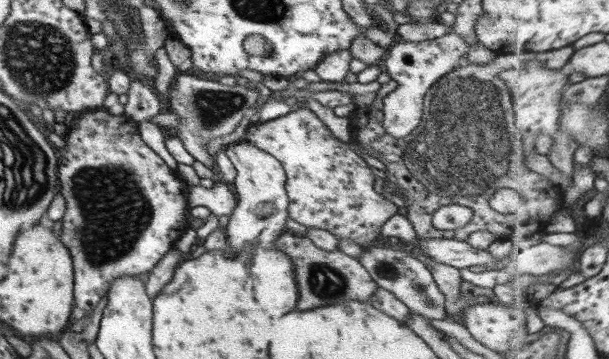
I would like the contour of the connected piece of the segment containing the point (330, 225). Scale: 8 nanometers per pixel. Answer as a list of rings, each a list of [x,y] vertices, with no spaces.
[[[291,110],[275,119],[249,125],[244,141],[275,158],[285,174],[287,213],[295,223],[325,229],[336,239],[349,239],[362,248],[368,246],[381,225],[398,213],[400,203],[385,198],[378,189],[379,181],[367,163],[336,139],[309,110]]]

